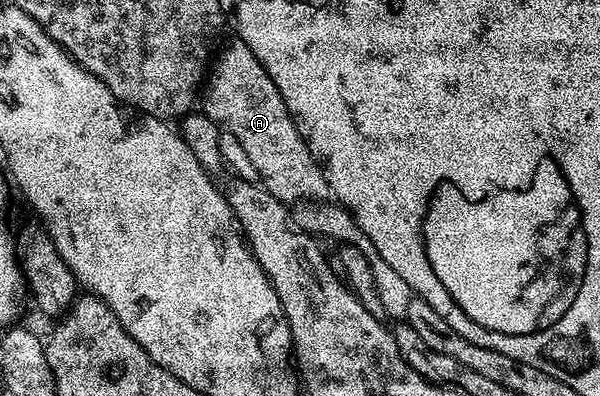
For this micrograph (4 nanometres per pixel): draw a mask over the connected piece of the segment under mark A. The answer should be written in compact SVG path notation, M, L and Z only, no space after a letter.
M232 39L221 54L216 55L204 96L202 111L237 140L259 174L260 185L271 195L288 204L321 202L330 195L323 167L308 148L307 141L300 136L272 77L244 41Z

